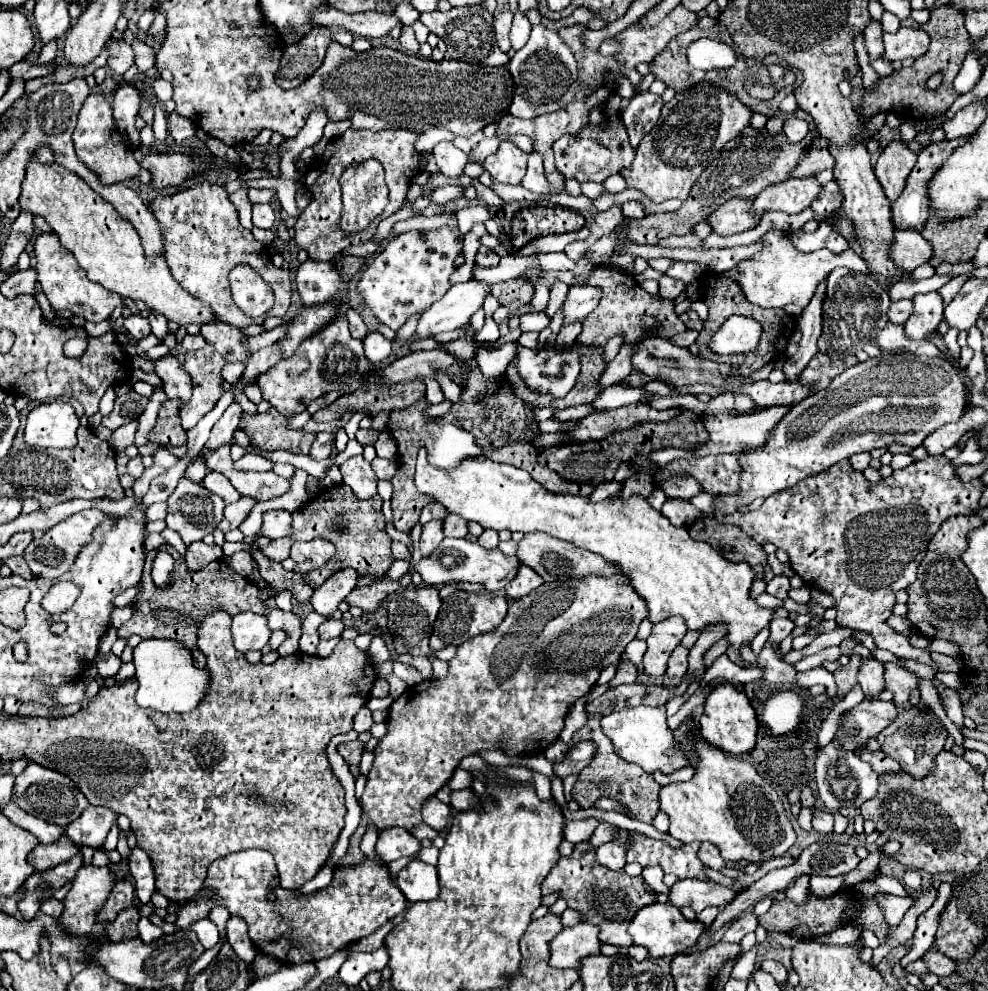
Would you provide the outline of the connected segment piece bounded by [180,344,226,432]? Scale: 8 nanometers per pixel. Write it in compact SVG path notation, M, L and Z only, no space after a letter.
M206 344L192 354L186 352L184 368L190 372L192 378L192 398L180 410L182 428L188 432L194 428L204 414L208 414L222 396L222 368L226 360L222 354L214 350L214 346Z

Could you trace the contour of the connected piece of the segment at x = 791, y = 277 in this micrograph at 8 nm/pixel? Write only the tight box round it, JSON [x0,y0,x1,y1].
[726,232,870,308]

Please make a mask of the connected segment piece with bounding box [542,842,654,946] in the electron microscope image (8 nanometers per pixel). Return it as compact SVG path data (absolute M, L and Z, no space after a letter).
M586 842L576 844L574 852L568 858L560 858L558 864L550 870L550 874L542 882L542 894L548 896L552 892L560 892L570 908L582 912L586 922L596 924L600 928L602 942L616 946L632 944L632 938L626 930L628 922L632 920L632 914L636 914L640 906L654 902L654 896L644 890L642 876L632 878L624 870L612 872L606 866L598 864L594 860L594 848L590 848Z

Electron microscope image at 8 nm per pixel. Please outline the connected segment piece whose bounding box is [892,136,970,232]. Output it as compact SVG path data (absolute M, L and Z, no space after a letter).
M970 136L956 138L956 140L946 140L946 142L934 142L934 144L926 146L918 154L918 162L916 162L916 166L912 168L912 172L910 172L910 176L906 180L904 192L892 202L892 222L894 222L896 230L916 230L916 232L922 232L922 228L926 226L926 220L930 218L930 194L928 194L930 180L940 170L940 166L950 158L950 154L958 146L964 146L968 140L970 140Z

